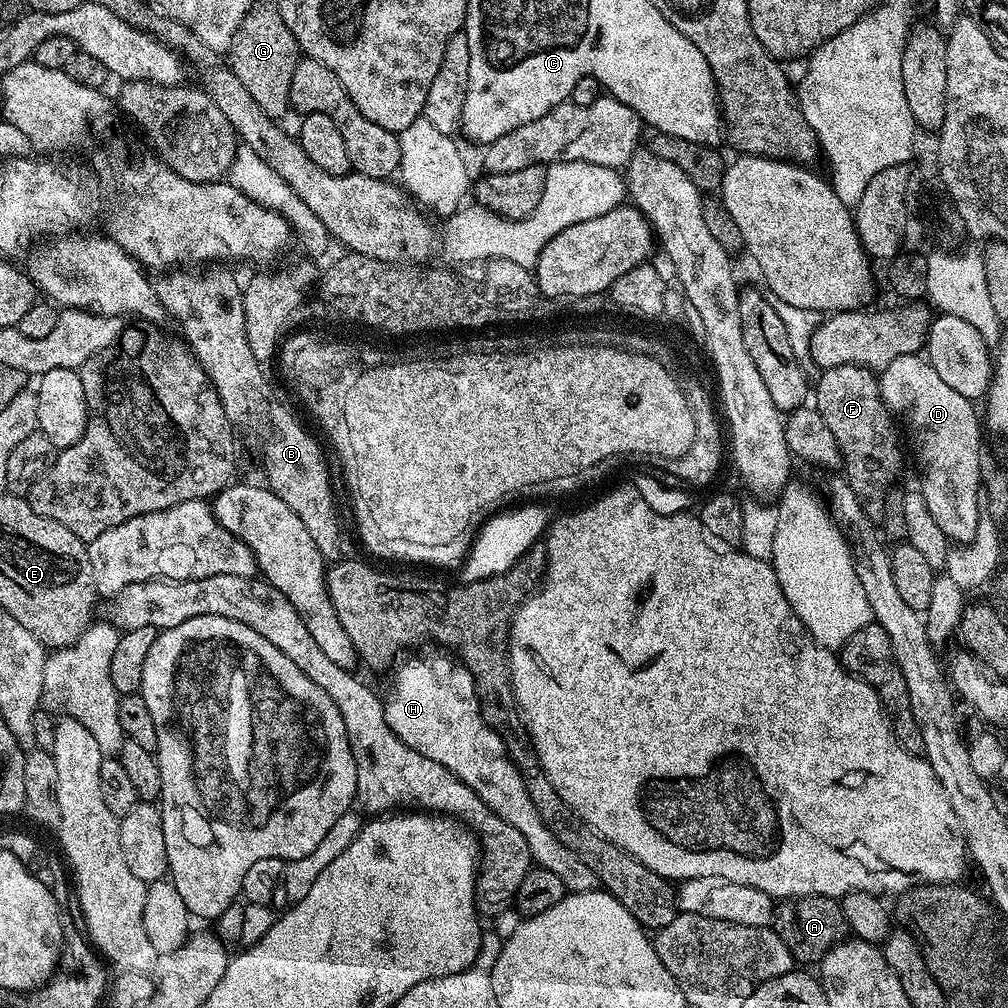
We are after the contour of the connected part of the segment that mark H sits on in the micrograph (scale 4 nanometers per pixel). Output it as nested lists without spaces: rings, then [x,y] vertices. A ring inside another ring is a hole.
[[[416,656],[408,660],[400,669],[395,669],[396,677],[392,680],[392,689],[388,692],[388,705],[384,708],[384,720],[393,737],[406,747],[412,748],[420,755],[433,759],[452,772],[466,786],[470,786],[479,794],[489,807],[491,813],[508,824],[517,832],[519,839],[528,846],[528,853],[533,861],[547,872],[552,872],[565,889],[577,892],[597,891],[596,873],[589,868],[588,863],[577,856],[557,833],[549,828],[543,816],[536,809],[536,801],[532,798],[529,781],[523,772],[516,767],[516,761],[510,755],[503,736],[495,728],[486,723],[482,715],[482,705],[478,699],[476,682],[471,672],[463,663],[451,660],[448,656]]]

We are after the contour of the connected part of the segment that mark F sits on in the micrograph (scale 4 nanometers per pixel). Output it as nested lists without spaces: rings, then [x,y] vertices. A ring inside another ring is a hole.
[[[843,364],[821,371],[819,375],[820,381],[814,384],[814,407],[822,414],[822,422],[826,422],[830,434],[836,439],[843,467],[848,467],[847,479],[852,485],[852,491],[856,493],[861,505],[883,505],[885,496],[893,487],[896,432],[892,429],[893,417],[880,397],[877,377],[869,369],[857,364]]]

